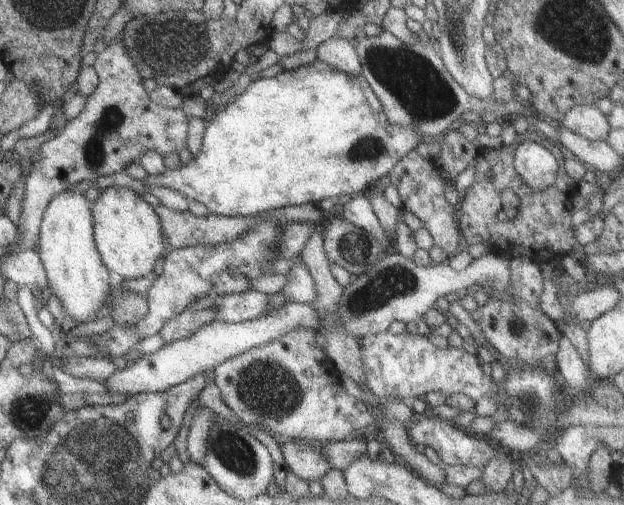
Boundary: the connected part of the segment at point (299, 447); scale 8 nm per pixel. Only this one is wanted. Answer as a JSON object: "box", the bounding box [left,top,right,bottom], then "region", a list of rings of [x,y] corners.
{"box":[279,440,333,481],"region":[[[301,440],[279,442],[286,470],[305,481],[321,480],[333,466],[325,460],[318,444]]]}

